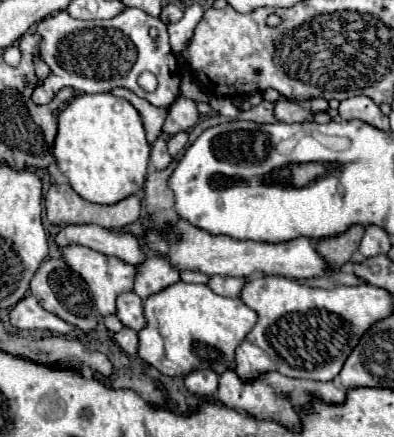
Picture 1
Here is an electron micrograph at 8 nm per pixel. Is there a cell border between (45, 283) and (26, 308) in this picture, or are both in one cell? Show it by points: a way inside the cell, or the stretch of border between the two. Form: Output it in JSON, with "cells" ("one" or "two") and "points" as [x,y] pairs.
{"cells":"two","points":[[29,291],[43,309],[46,309],[49,313],[54,313],[58,318],[73,325],[73,327],[76,327],[76,331]]}

